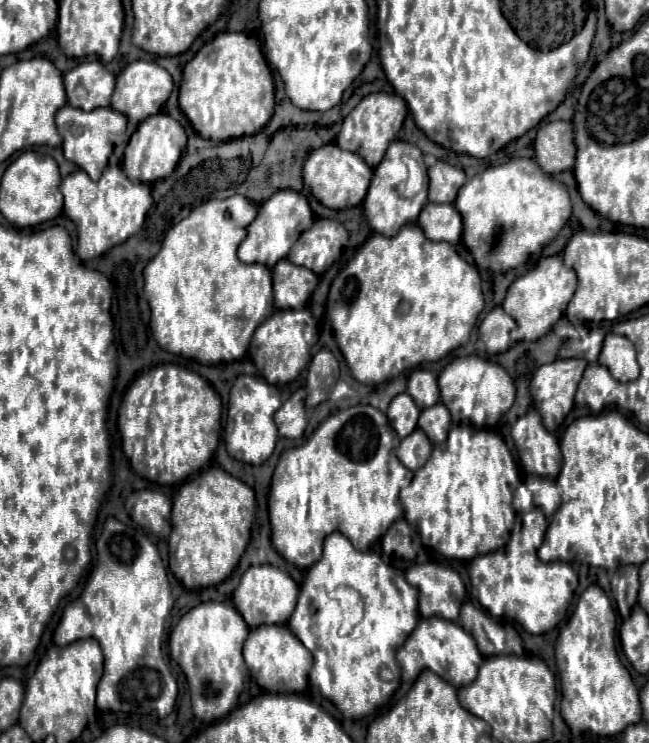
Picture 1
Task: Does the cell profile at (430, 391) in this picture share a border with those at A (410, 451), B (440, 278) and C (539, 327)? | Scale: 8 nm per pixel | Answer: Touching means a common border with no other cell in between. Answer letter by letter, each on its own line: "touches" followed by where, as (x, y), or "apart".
A: apart
B: touches (416, 367)
C: apart

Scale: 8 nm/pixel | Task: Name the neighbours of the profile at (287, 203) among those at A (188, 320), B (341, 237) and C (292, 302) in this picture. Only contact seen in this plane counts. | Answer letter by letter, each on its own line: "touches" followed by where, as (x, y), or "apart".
A: touches (244, 239)
B: touches (300, 235)
C: touches (278, 261)

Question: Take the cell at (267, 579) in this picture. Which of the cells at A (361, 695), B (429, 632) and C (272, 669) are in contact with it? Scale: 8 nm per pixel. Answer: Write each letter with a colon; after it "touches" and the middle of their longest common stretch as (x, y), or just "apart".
A: touches (295, 604)
B: apart
C: touches (269, 623)

